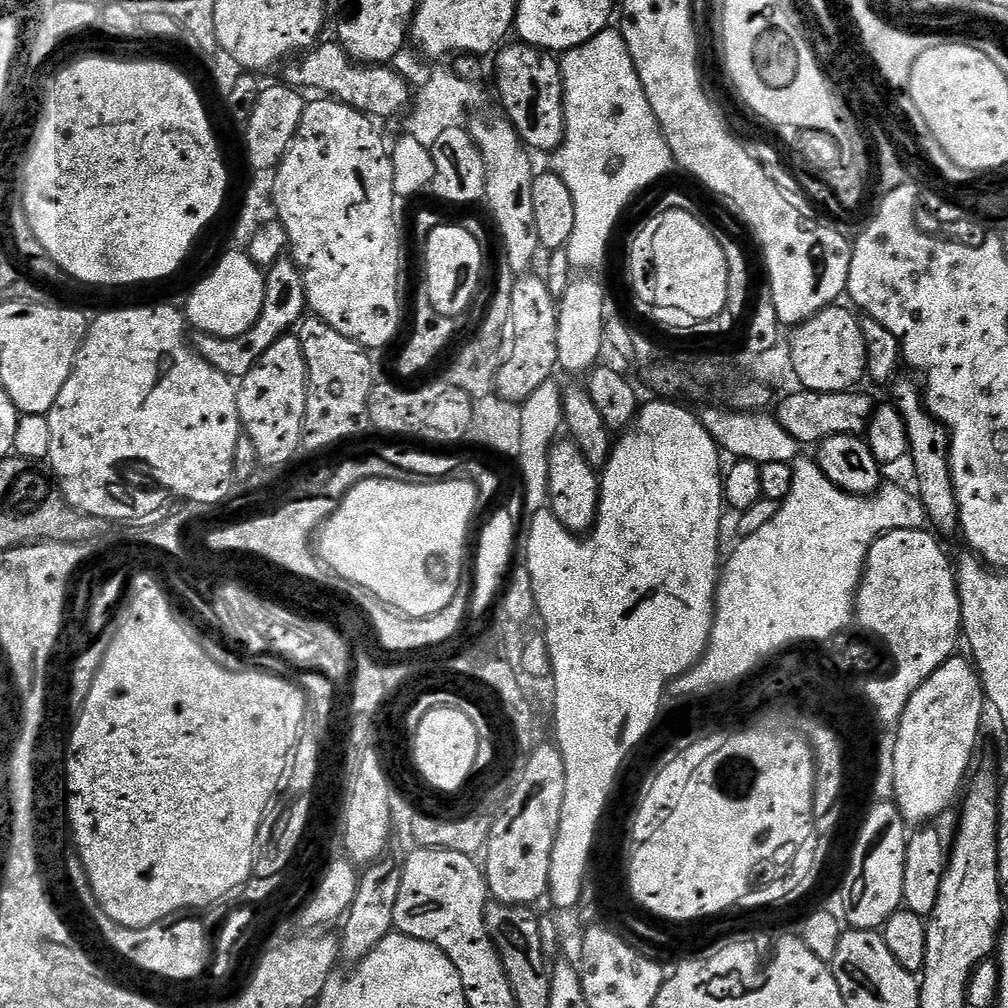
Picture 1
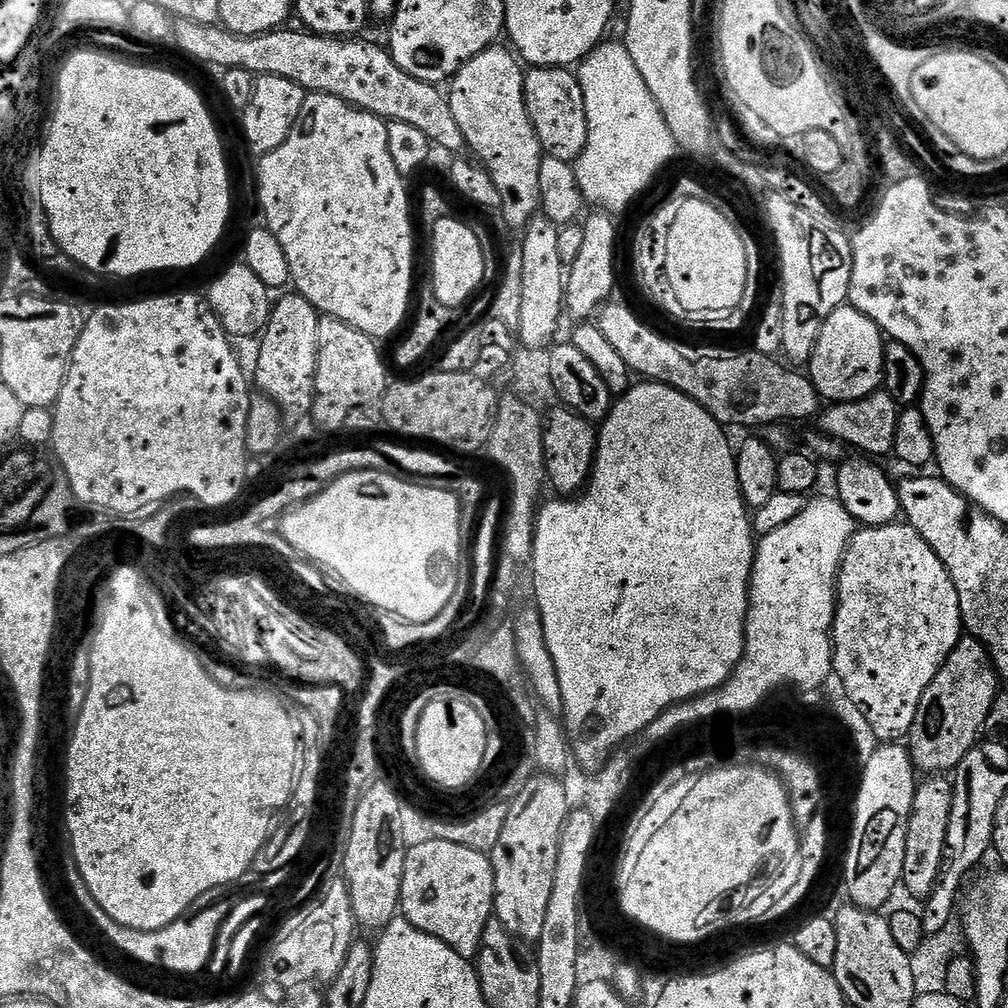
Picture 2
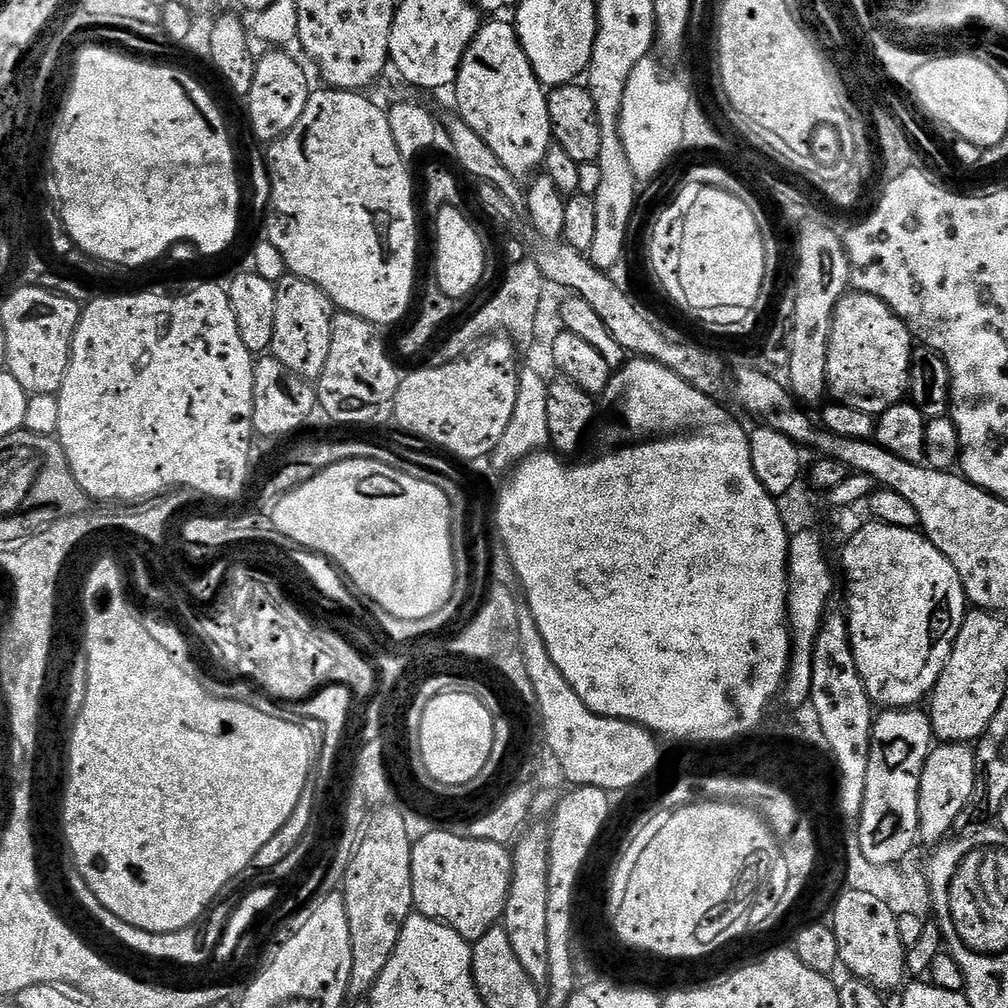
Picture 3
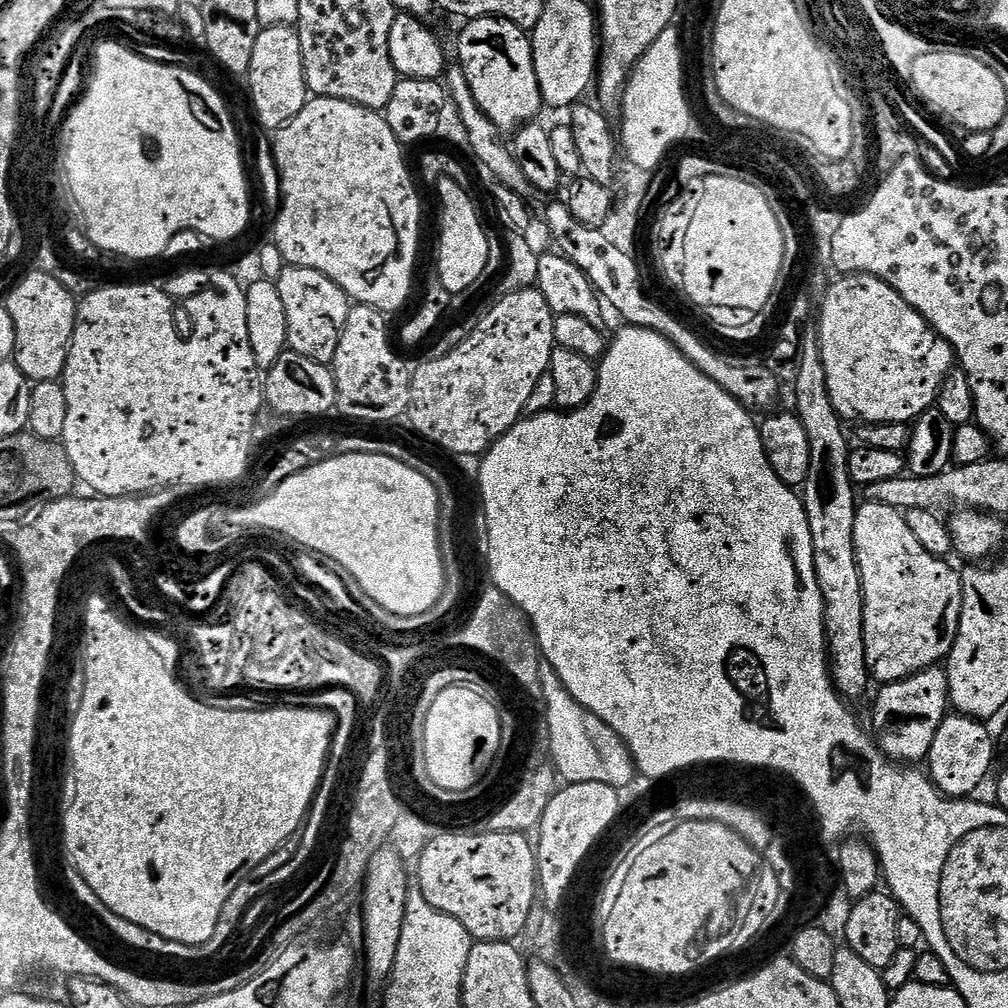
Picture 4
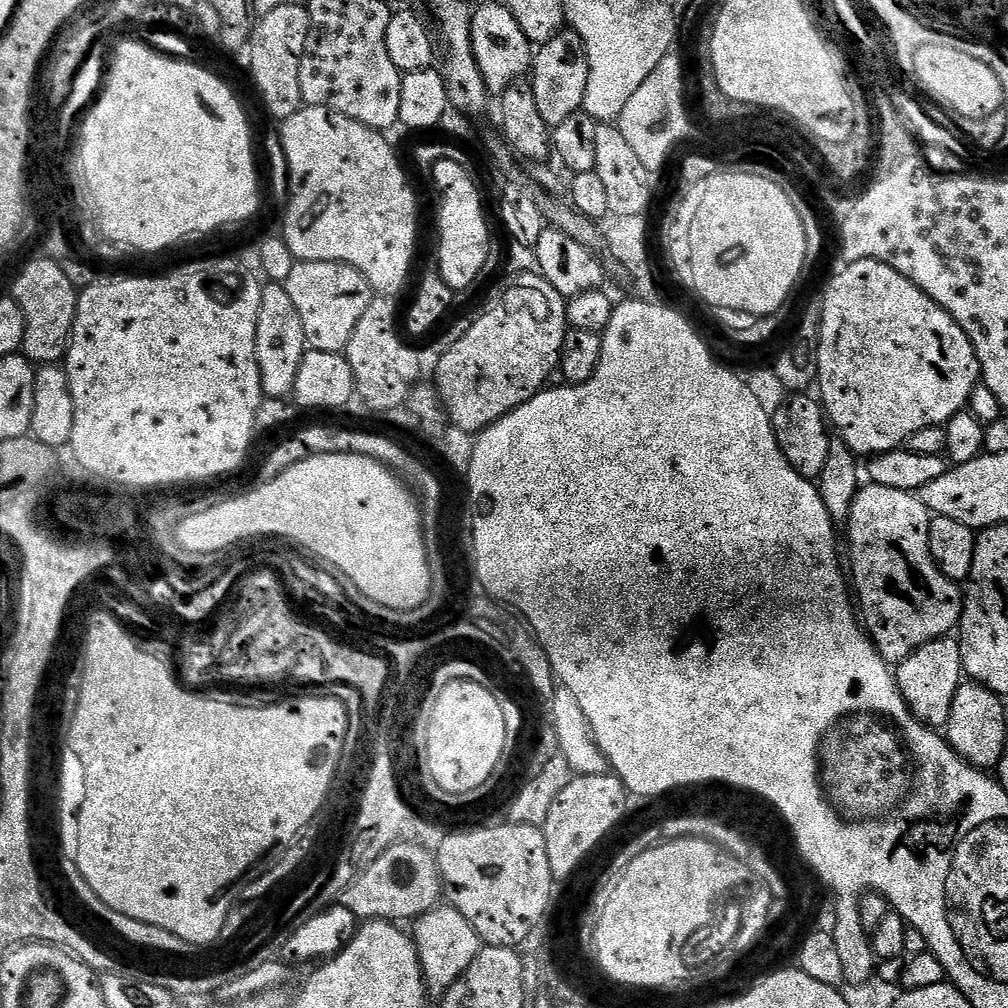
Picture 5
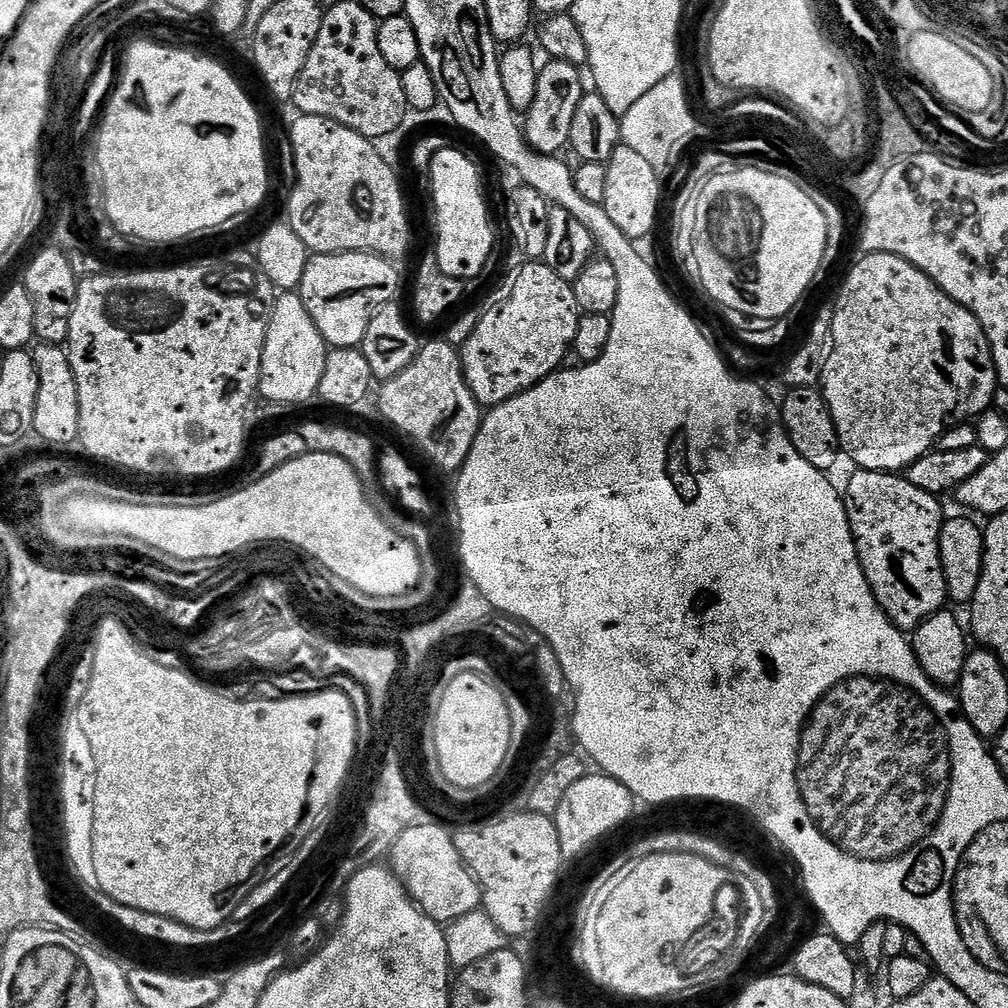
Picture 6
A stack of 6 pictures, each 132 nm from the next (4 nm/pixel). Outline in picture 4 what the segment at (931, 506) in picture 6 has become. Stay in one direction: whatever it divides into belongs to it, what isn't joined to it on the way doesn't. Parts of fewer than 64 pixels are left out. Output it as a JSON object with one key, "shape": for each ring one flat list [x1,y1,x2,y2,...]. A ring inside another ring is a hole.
{"shape":[[864,502,857,507,854,550,862,574,866,662,871,679,880,680,881,685,893,684,947,661,962,618,964,582,961,573,955,572,947,559,926,550,926,546,918,542,914,530,910,530,907,515,894,506]]}

